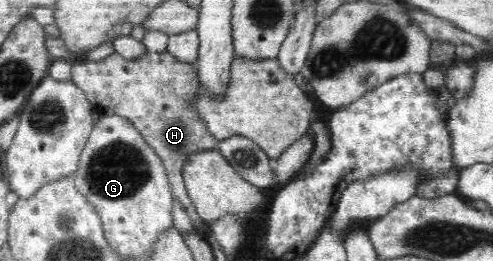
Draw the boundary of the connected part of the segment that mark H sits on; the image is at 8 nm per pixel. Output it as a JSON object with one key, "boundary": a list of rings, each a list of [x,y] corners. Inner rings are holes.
{"boundary":[[[113,52],[100,61],[77,63],[72,68],[72,81],[85,93],[86,99],[100,114],[118,115],[133,122],[144,141],[161,158],[169,183],[185,210],[193,227],[201,237],[207,237],[209,224],[197,215],[184,186],[182,169],[193,152],[204,149],[219,150],[221,141],[209,132],[198,111],[198,94],[201,91],[198,67],[187,66],[169,52],[147,52],[135,59],[125,59]]]}

